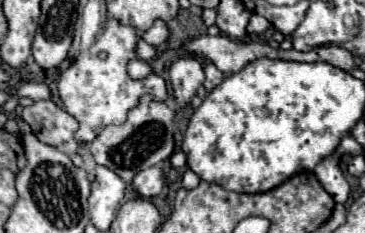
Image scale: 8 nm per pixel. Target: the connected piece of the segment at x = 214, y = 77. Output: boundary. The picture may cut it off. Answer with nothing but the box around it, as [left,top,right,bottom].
[204,62,224,92]

